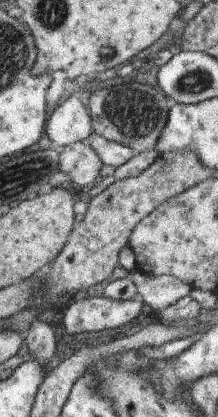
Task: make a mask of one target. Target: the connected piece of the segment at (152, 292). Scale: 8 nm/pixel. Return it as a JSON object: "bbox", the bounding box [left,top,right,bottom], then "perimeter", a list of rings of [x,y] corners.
{"bbox":[129,268,189,310],"perimeter":[[[135,268],[129,274],[136,297],[154,310],[162,310],[187,295],[189,286],[171,275],[152,275]]]}

